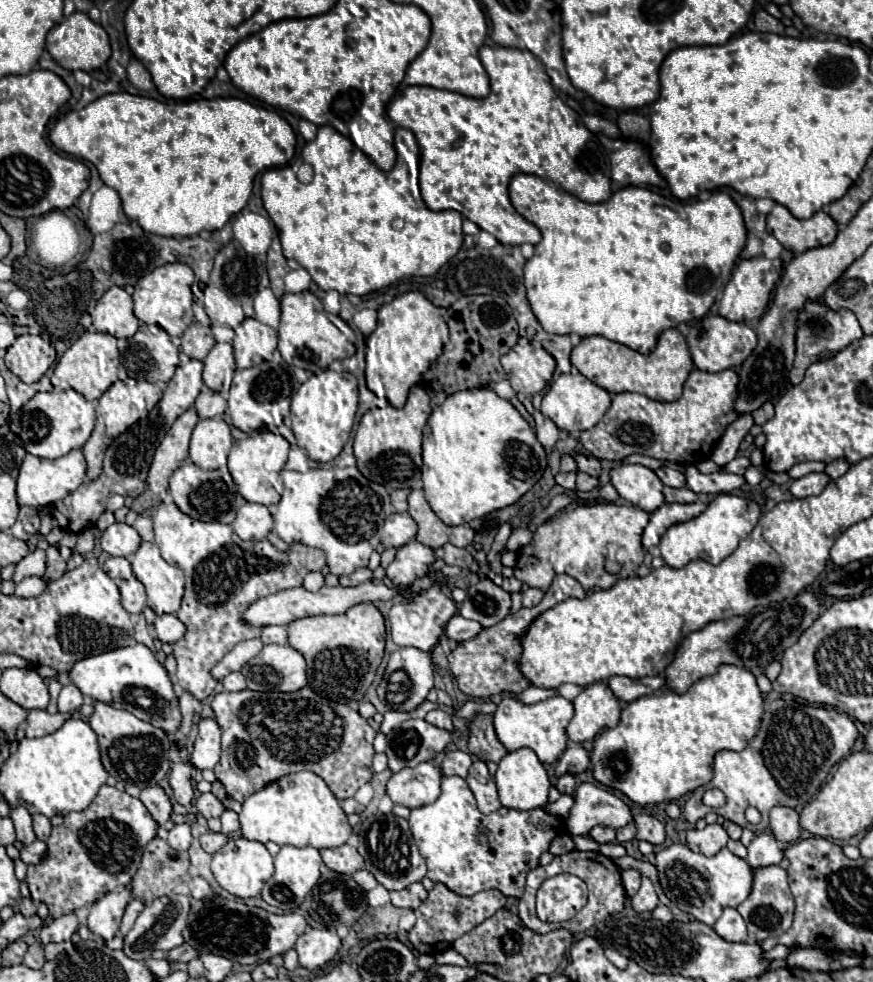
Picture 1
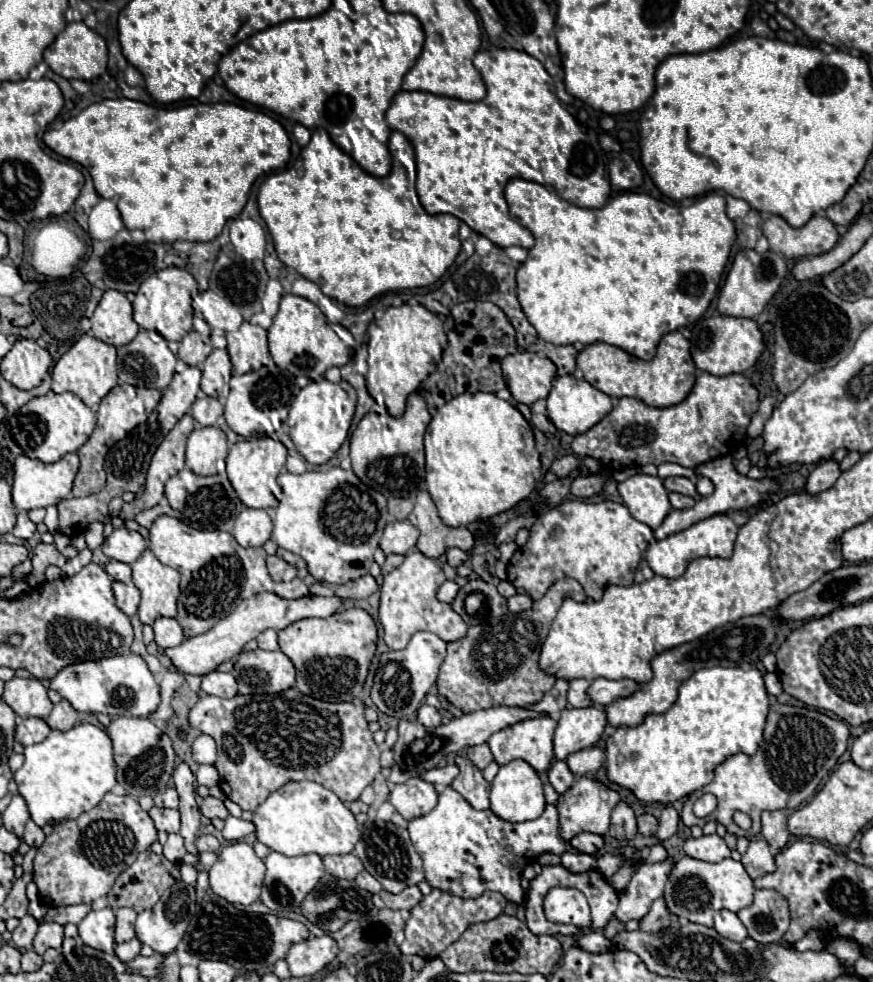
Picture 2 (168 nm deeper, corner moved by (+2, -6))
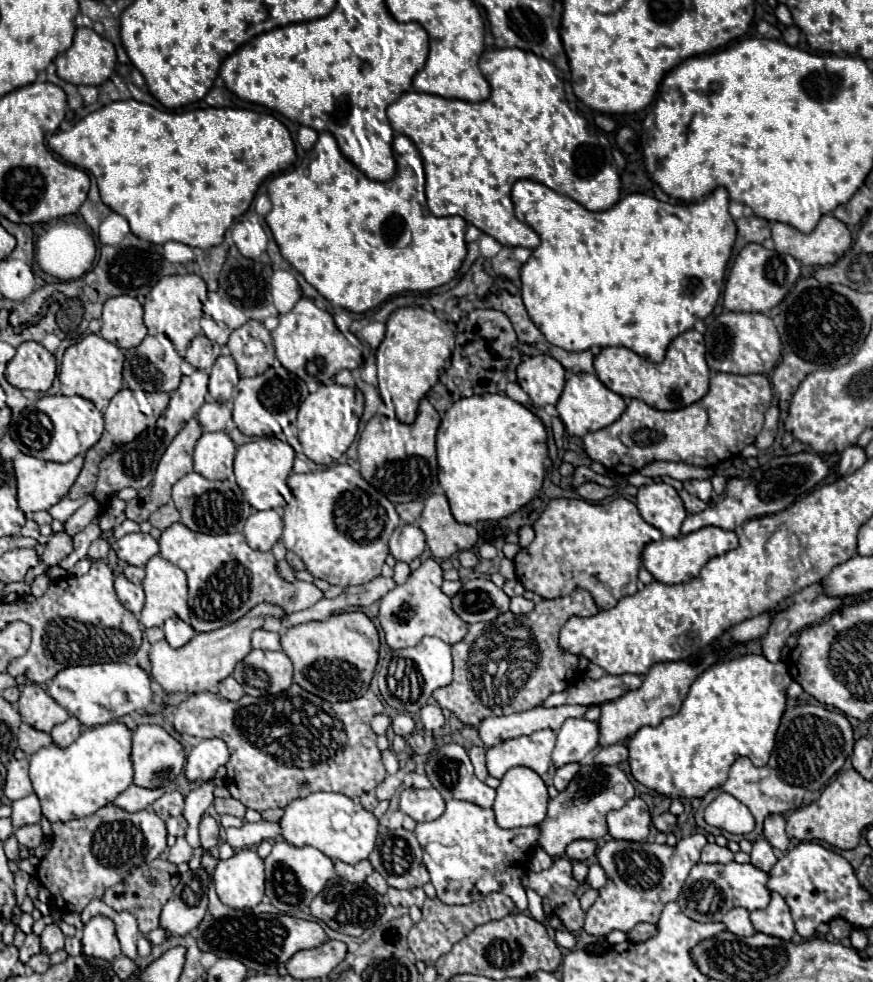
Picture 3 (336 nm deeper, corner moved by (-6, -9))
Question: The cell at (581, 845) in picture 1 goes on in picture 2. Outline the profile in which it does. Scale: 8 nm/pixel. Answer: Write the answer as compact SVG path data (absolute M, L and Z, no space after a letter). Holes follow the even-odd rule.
M445 787L439 793L437 807L417 819L409 821L409 835L415 851L423 859L425 881L447 893L469 899L479 897L485 891L501 893L507 901L517 905L523 903L521 871L541 853L551 851L563 855L567 851L567 841L559 833L559 815L555 805L547 805L543 815L525 821L509 823L499 819L491 809L473 809L455 789Z

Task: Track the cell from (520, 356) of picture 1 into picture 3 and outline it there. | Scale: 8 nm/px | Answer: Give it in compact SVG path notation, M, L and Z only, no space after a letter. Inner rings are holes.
M549 354L525 356L517 368L517 382L535 406L557 404L565 386L565 368Z

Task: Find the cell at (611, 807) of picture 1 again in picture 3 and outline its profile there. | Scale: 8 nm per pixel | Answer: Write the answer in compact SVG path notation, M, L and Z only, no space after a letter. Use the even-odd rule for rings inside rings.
M585 764L577 772L577 776L569 782L569 786L549 800L547 818L539 824L541 838L537 840L537 848L545 850L549 856L561 856L573 840L599 840L607 834L605 816L611 810L621 808L629 798L635 796L635 788L627 774L619 766L597 766Z

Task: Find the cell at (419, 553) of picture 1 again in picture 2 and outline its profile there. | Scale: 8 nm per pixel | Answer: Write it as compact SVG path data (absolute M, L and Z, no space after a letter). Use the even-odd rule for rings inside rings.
M411 549L405 553L405 561L401 567L393 569L381 587L381 605L379 605L379 621L385 631L385 643L389 649L405 649L413 633L429 631L439 635L443 641L457 641L465 637L467 623L449 607L437 599L437 589L445 581L445 575L435 559L425 557L421 551Z

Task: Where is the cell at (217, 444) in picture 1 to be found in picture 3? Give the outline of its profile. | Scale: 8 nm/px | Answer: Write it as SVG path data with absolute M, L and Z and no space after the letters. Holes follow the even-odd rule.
M203 432L193 452L193 468L209 480L227 480L233 474L237 446L225 432Z

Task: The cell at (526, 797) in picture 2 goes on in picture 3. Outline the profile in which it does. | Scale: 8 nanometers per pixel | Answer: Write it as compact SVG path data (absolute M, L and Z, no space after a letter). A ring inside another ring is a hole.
M511 768L503 778L499 788L495 790L495 804L493 804L493 812L497 818L497 824L501 828L519 828L519 826L539 826L545 816L547 816L547 802L549 802L549 794L547 794L547 786L541 780L541 776L537 772L533 772L531 768Z

